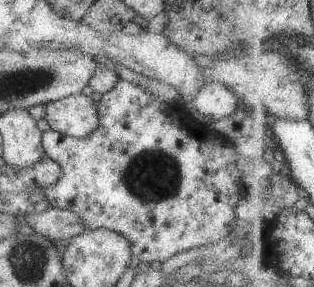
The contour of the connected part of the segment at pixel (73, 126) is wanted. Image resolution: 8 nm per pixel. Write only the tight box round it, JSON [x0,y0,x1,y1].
[42,94,98,139]

